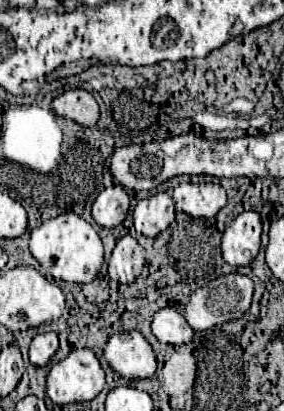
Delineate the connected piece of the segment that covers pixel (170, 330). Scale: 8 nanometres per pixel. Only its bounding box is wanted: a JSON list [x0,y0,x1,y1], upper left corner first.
[151,308,193,344]

